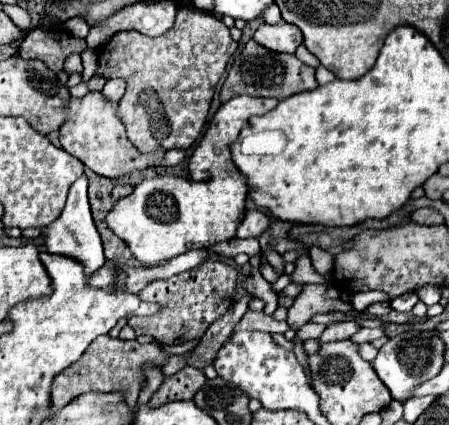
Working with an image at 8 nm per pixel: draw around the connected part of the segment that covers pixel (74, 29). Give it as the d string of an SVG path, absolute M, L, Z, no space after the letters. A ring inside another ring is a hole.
M79 17L69 19L69 21L65 23L65 29L67 29L73 37L77 37L77 39L85 39L87 33L89 33L89 25L87 25L83 19L79 19Z

